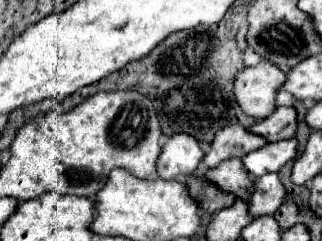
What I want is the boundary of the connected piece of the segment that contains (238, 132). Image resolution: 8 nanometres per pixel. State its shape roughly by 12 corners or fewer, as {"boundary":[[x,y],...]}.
{"boundary":[[227,125],[211,141],[203,165],[243,157],[263,145],[241,125]]}

